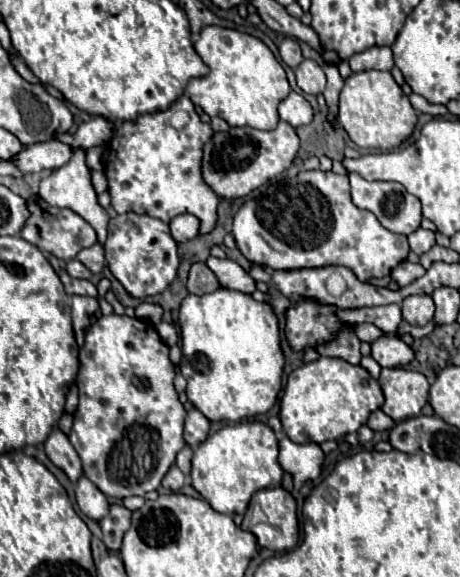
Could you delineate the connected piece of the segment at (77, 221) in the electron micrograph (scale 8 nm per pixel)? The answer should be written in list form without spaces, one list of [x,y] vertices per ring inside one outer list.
[[[31,195],[27,199],[27,205],[29,205],[29,217],[21,229],[21,237],[25,241],[33,243],[35,247],[47,251],[49,255],[55,255],[61,261],[69,261],[81,249],[97,243],[95,229],[81,215],[73,213],[71,209],[57,209],[53,205],[45,205],[45,201],[41,201],[41,197],[37,197],[37,195]]]

